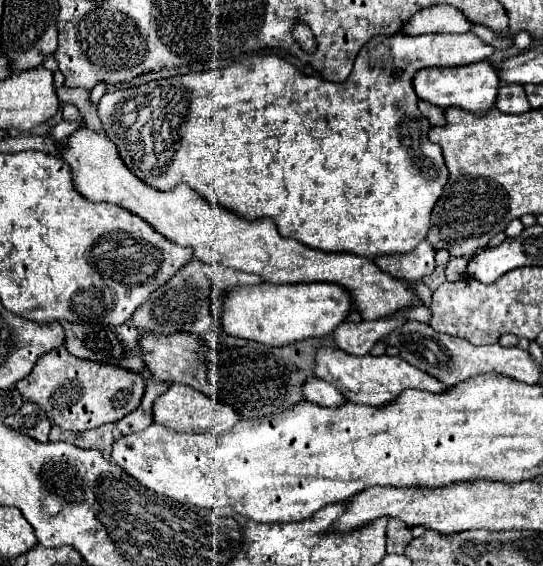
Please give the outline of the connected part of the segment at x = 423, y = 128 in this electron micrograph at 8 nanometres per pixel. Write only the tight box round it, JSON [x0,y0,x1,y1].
[98,32,494,256]

